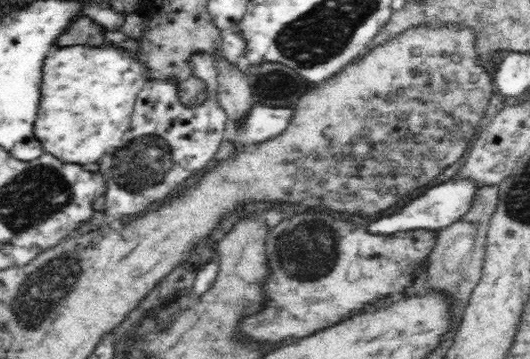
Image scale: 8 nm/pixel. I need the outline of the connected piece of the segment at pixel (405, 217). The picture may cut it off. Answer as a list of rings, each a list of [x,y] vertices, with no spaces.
[[[453,180],[436,187],[426,189],[424,193],[406,203],[398,211],[390,215],[378,216],[378,219],[371,221],[368,225],[370,234],[393,234],[399,231],[415,229],[441,230],[451,223],[458,221],[471,208],[475,200],[475,193],[478,187],[472,180]]]

